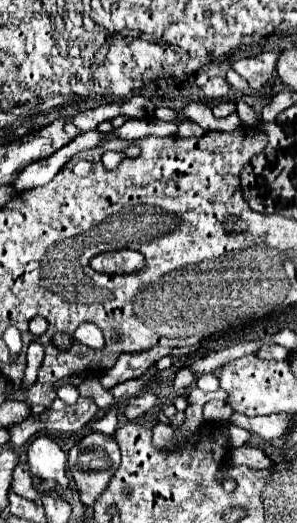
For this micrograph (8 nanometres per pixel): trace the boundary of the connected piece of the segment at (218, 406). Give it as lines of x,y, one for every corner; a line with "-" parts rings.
211,400
211,402
207,402
205,404
205,408
203,408
203,418
205,420
215,420
215,422
223,422
223,420
229,420
231,418
231,414
233,414
233,410
229,408
229,404
227,402
221,402
221,400

